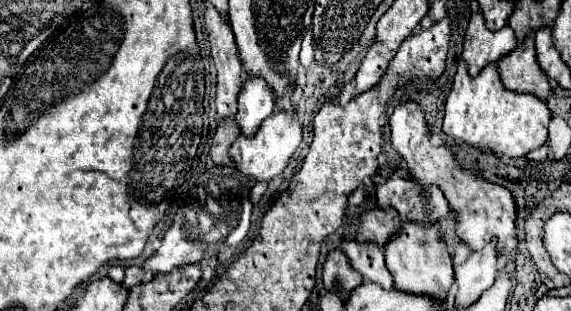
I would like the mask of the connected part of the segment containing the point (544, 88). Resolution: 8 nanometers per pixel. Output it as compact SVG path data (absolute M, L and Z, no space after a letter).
M530 33L522 45L508 53L498 63L502 85L514 93L530 93L542 101L550 95L550 83L544 71L536 63L534 51L534 33Z

